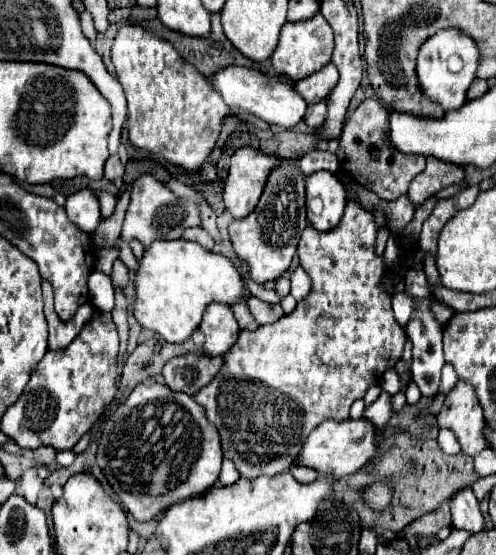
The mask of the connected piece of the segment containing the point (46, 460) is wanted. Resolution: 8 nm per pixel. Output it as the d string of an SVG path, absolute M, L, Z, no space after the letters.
M42 446L42 448L36 448L34 450L34 460L38 464L50 466L50 464L54 464L54 454L56 454L56 450L52 446Z

